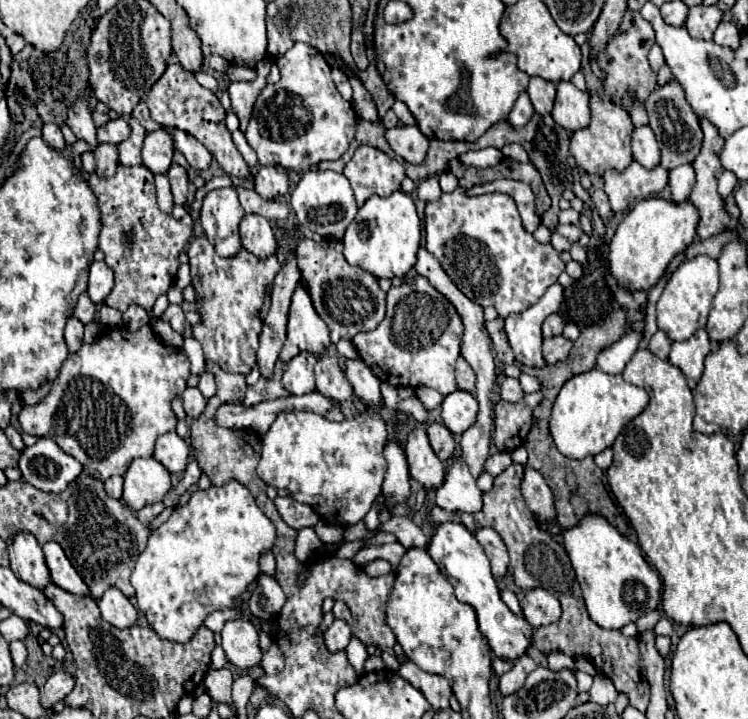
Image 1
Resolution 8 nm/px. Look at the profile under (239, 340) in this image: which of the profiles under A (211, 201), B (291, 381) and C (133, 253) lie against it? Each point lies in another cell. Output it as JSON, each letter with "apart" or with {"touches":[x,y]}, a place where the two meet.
{"A":{"touches":[216,251]},"B":"apart","C":{"touches":[188,243]}}

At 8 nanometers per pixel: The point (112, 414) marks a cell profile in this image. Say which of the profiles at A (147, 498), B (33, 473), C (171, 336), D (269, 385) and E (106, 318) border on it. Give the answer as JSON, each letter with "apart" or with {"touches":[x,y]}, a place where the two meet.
{"A":{"touches":[133,459]},"B":{"touches":[63,450]},"C":{"touches":[161,339]},"D":"apart","E":{"touches":[113,328]}}

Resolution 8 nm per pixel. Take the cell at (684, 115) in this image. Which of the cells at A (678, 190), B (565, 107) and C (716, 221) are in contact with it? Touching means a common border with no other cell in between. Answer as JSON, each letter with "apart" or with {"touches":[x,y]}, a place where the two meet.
{"A":{"touches":[680,165]},"B":"apart","C":{"touches":[702,140]}}

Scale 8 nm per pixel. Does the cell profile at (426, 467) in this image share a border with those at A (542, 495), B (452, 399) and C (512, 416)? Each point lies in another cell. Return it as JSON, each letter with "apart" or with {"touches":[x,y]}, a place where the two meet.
{"A":"apart","B":"apart","C":"apart"}

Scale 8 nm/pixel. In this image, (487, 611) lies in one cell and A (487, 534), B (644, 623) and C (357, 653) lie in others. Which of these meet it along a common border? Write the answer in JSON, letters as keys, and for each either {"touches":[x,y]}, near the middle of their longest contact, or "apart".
{"A":{"touches":[487,558]},"B":"apart","C":"apart"}

